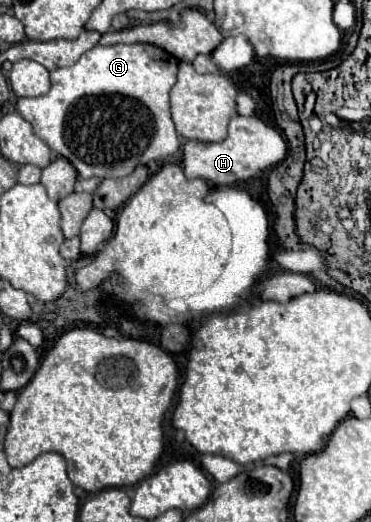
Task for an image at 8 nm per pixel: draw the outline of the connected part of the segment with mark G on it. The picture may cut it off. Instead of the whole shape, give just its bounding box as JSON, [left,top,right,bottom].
[16,44,180,178]

